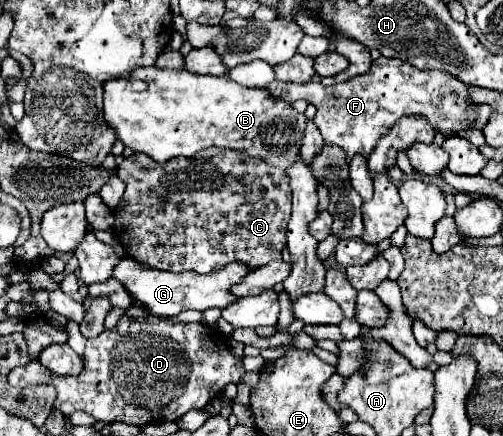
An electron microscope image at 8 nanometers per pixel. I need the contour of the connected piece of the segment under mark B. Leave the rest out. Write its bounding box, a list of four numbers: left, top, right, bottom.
[104,68,308,168]

